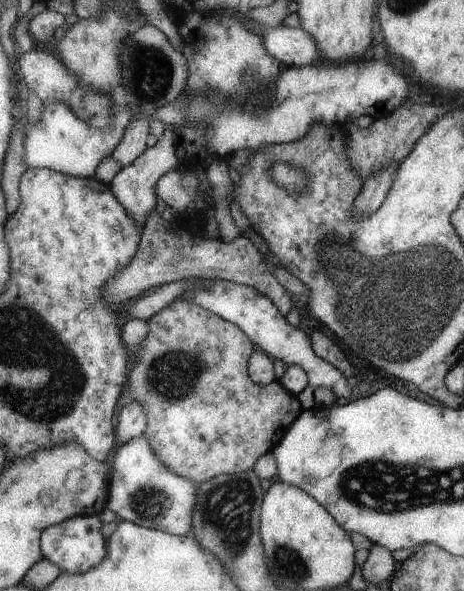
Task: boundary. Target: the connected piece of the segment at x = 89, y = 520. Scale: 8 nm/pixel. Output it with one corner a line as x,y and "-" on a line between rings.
97,515
72,516
51,525
39,537
39,546
43,552
43,559
54,563
60,571
72,575
82,575
94,569
104,561
104,539
100,535
100,521

